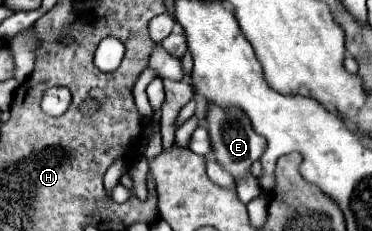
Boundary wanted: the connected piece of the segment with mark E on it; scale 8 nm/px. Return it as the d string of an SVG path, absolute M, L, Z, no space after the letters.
M208 104L208 108L206 108L206 124L208 124L210 140L214 144L214 160L226 172L230 172L234 176L238 198L244 204L248 204L250 200L262 196L264 190L260 186L260 180L250 172L250 166L256 160L260 160L260 156L264 154L266 140L252 130L250 120L246 118L246 114L242 114L242 110L238 110L238 108L222 108L222 106Z

